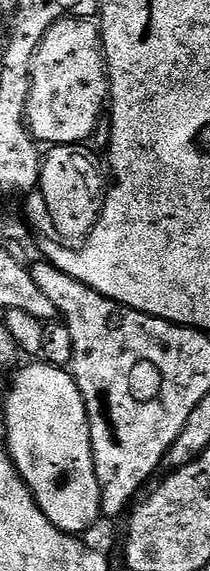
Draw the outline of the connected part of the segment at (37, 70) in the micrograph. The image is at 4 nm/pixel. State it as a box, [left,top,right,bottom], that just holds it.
[23,17,106,146]

